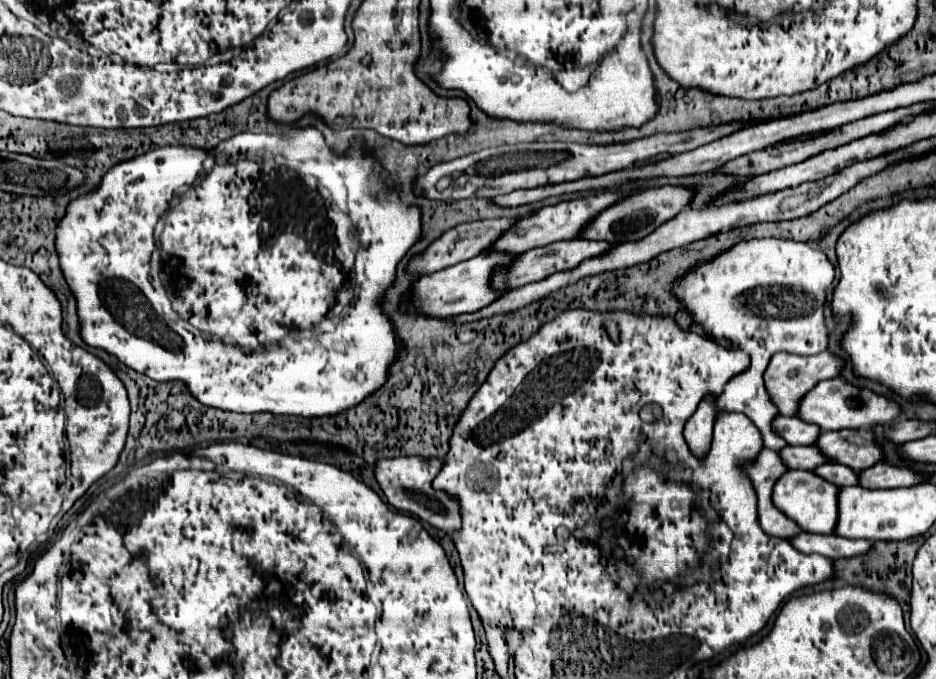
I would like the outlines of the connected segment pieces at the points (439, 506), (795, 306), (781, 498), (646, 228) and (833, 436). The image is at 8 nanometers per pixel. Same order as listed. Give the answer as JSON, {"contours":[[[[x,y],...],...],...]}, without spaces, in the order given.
{"contours":[[[[395,457],[395,459],[377,459],[375,461],[375,479],[385,493],[391,507],[397,511],[415,515],[429,525],[445,531],[455,533],[461,527],[461,511],[459,511],[459,499],[455,495],[449,495],[447,491],[439,491],[431,487],[431,481],[437,477],[437,473],[443,467],[443,459],[439,457]]],[[[763,237],[751,241],[739,241],[727,251],[719,253],[711,261],[703,261],[673,281],[675,299],[693,319],[689,331],[707,337],[725,347],[745,349],[751,355],[749,367],[731,377],[721,395],[705,395],[697,411],[685,423],[685,441],[689,451],[703,459],[709,453],[713,425],[719,413],[743,413],[759,429],[763,447],[779,451],[785,441],[771,433],[771,417],[775,409],[767,389],[763,389],[763,369],[769,359],[779,353],[817,355],[827,349],[829,325],[823,321],[823,303],[827,301],[827,289],[833,283],[835,267],[827,255],[807,243]]],[[[785,471],[773,487],[773,505],[789,519],[799,523],[803,531],[831,533],[837,525],[837,487],[807,471]]],[[[661,187],[661,189],[647,189],[635,195],[629,195],[601,213],[597,213],[579,233],[579,239],[591,241],[607,241],[607,243],[621,243],[621,241],[637,241],[643,239],[647,233],[655,231],[659,225],[675,217],[685,205],[693,199],[693,191],[685,187]]],[[[841,429],[819,433],[815,447],[831,463],[841,463],[853,471],[867,469],[881,461],[881,449],[869,429]]]]}

